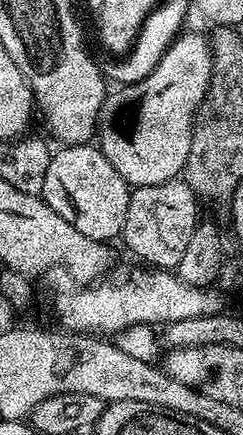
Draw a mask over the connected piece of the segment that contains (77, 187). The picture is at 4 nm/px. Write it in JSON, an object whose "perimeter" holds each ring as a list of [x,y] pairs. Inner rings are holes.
{"perimeter":[[[88,142],[59,146],[52,151],[49,170],[45,170],[45,186],[41,195],[43,201],[54,212],[61,214],[61,218],[65,218],[65,222],[69,222],[77,230],[81,230],[81,234],[85,234],[85,238],[111,242],[114,236],[116,239],[123,235],[125,210],[129,210],[131,189],[132,185],[127,184],[125,178],[121,178],[121,174],[117,174],[117,170],[113,170],[113,166],[109,166],[109,158],[105,158],[102,150],[94,143]]]}

